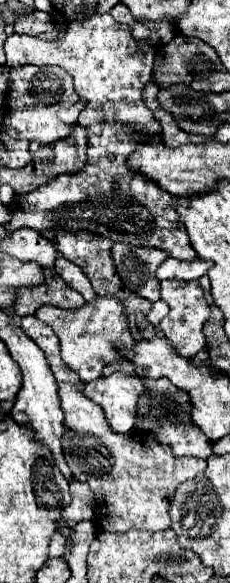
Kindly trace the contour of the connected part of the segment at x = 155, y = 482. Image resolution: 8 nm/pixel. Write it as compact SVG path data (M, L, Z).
M24 316L22 330L44 350L56 378L60 410L64 412L66 424L66 432L62 436L64 456L74 478L92 488L102 512L102 530L126 532L130 528L142 528L158 532L170 528L170 496L174 496L182 482L192 480L202 472L206 468L206 460L194 456L174 460L174 456L170 456L170 448L162 448L162 444L144 434L116 434L108 426L102 408L84 396L84 382L80 376L62 364L60 344L54 330L36 316Z

